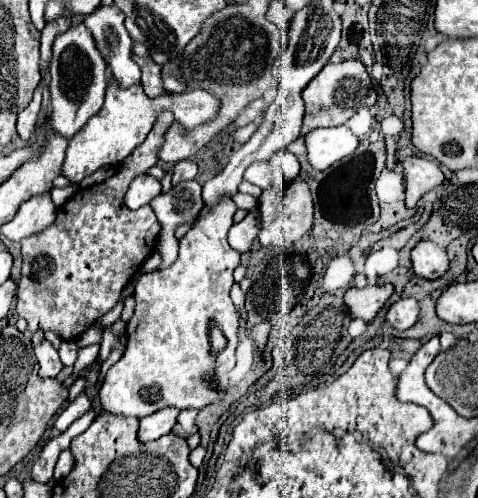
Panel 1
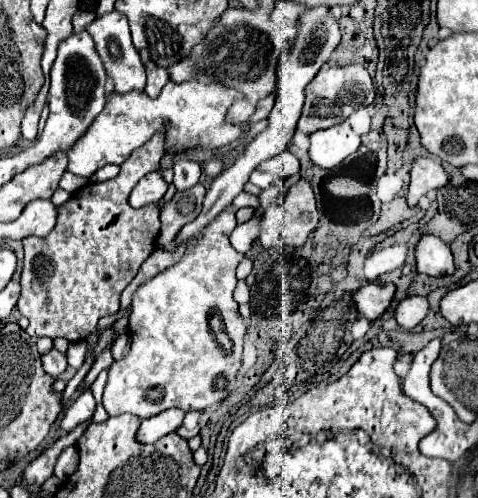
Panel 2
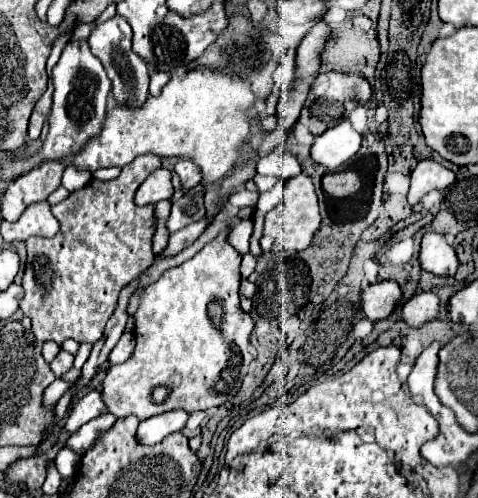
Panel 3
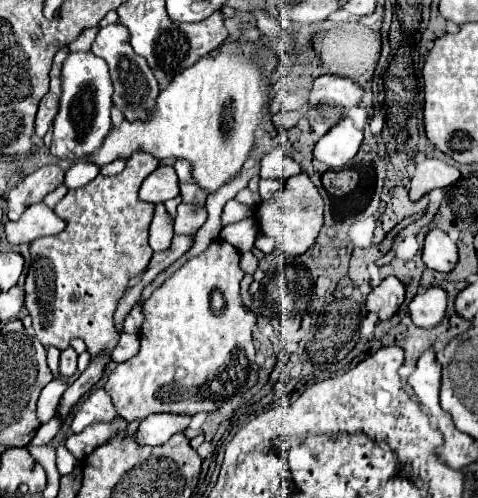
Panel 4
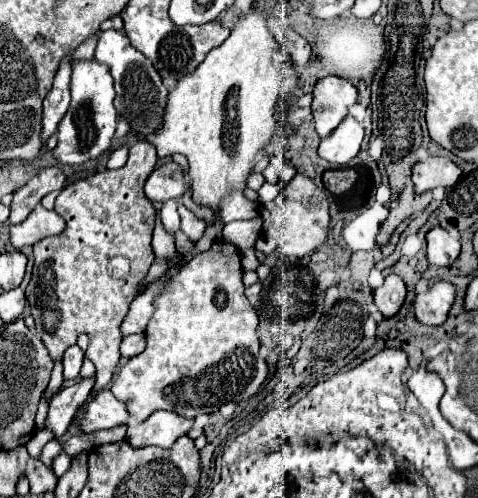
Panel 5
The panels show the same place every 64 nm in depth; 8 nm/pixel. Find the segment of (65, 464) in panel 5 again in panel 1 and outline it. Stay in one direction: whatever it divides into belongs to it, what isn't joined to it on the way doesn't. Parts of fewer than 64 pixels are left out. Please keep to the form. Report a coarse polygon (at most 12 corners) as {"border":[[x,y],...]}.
{"border":[[64,450],[56,462],[54,478],[62,480],[74,468],[70,450]]}

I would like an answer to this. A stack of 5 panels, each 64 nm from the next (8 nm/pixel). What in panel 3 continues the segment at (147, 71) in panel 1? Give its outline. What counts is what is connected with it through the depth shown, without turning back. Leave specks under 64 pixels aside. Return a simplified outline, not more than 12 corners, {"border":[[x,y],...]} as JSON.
{"border":[[150,72],[150,92],[160,92],[168,72]]}

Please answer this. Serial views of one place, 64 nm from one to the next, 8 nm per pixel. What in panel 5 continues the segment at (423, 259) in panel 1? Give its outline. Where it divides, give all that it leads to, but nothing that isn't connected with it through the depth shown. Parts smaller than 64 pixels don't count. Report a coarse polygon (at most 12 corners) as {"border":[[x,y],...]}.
{"border":[[444,228],[426,234],[428,264],[448,268],[460,254],[460,240]]}

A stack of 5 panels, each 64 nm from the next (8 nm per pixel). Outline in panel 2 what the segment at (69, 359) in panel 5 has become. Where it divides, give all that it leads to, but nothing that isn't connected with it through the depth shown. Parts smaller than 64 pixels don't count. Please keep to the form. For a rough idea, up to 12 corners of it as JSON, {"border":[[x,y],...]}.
{"border":[[58,350],[42,356],[44,372],[60,376],[66,370],[66,356]]}

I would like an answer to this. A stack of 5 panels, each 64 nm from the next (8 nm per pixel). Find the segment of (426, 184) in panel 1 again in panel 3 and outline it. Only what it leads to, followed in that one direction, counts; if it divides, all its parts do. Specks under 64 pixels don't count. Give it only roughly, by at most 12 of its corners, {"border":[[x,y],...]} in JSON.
{"border":[[434,160],[412,172],[408,204],[454,182],[454,172]]}

